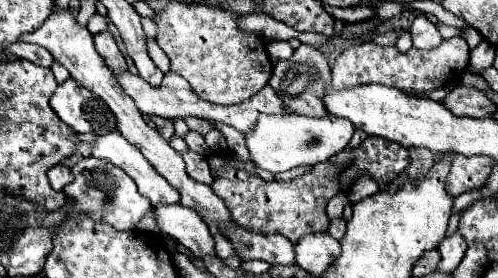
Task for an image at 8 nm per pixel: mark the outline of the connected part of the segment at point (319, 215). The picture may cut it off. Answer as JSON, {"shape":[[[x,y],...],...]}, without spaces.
{"shape":[[[366,137],[366,141],[360,147],[352,151],[342,151],[340,155],[328,159],[328,163],[318,163],[312,171],[292,181],[264,181],[258,175],[250,175],[242,169],[222,169],[224,159],[226,157],[222,153],[214,153],[212,157],[208,157],[214,175],[212,189],[216,191],[216,195],[224,199],[228,211],[232,211],[234,221],[252,231],[280,233],[288,237],[292,243],[296,243],[306,233],[328,229],[330,221],[326,215],[326,203],[334,195],[346,193],[360,173],[370,173],[374,181],[390,183],[402,169],[406,169],[408,149],[388,139]]]}

